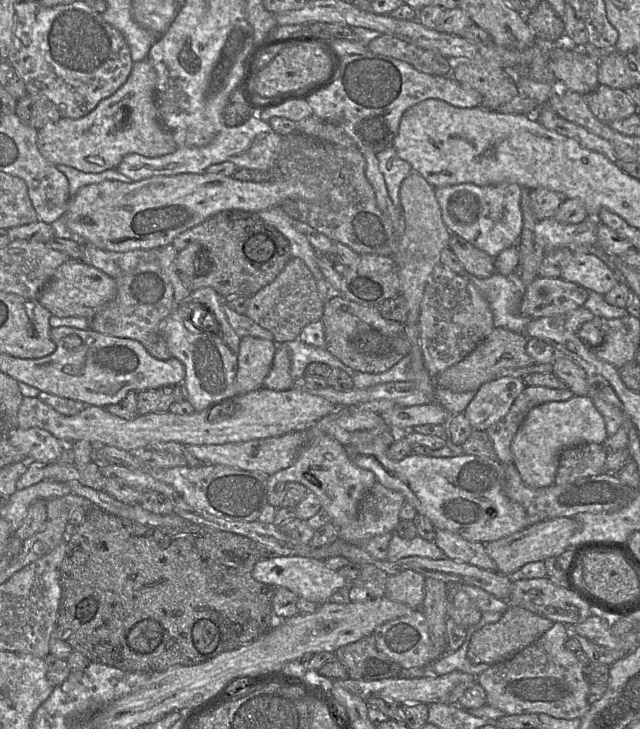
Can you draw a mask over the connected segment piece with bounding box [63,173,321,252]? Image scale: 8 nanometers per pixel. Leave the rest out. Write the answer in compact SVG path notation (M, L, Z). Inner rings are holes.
M216 173L160 175L139 181L106 180L86 185L73 195L63 214L67 228L82 244L115 252L161 248L180 233L226 210L258 213L286 199L321 201L319 190L295 180L241 181Z

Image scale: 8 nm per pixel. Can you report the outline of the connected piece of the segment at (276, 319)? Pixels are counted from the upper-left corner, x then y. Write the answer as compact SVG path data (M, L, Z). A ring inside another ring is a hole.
M292 257L279 275L269 284L261 288L249 298L246 315L262 328L270 331L277 344L292 341L299 338L301 330L309 323L320 320L323 315L325 302L319 295L316 281L312 272L304 261L297 257Z

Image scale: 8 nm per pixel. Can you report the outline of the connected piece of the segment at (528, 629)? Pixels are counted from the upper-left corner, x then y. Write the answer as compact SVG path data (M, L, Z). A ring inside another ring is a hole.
M509 605L498 622L487 624L473 634L467 657L473 664L486 663L490 666L506 661L536 641L553 623L525 608Z

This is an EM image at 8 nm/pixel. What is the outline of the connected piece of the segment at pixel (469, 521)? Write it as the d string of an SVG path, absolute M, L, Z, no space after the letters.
M429 402L415 406L396 406L380 414L389 430L382 433L368 431L355 432L352 443L345 446L349 459L358 467L370 470L376 480L385 487L401 492L417 513L430 519L435 529L453 532L467 540L486 543L519 532L528 526L525 509L511 501L504 492L504 465L497 458L490 459L477 455L454 455L453 457L432 457L410 454L404 459L394 461L387 456L387 450L395 441L395 433L405 432L405 428L413 428L423 424L445 424L451 417L449 412L438 402Z

